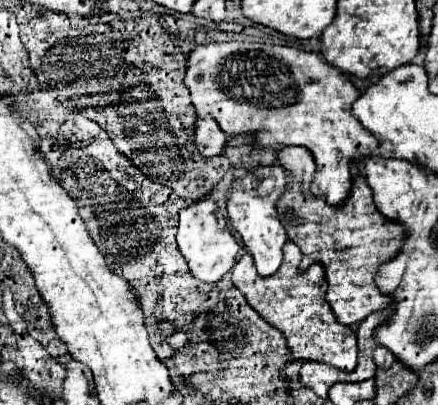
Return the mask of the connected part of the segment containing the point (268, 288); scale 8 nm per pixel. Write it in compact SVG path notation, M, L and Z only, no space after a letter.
M245 254L233 266L231 280L247 298L247 302L261 314L261 318L265 318L273 328L285 334L293 358L315 360L351 372L357 364L357 338L351 326L343 326L337 322L331 306L327 304L324 272L325 269L321 265L310 266L309 270L301 272L295 262L283 262L273 276L261 278L259 288L255 288L253 258Z

